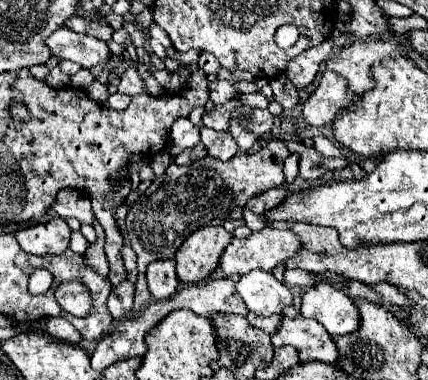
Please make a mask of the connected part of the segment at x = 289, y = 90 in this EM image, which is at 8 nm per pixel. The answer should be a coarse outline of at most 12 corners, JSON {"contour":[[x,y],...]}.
{"contour":[[285,74],[271,78],[273,100],[285,110],[297,106],[299,94]]}

